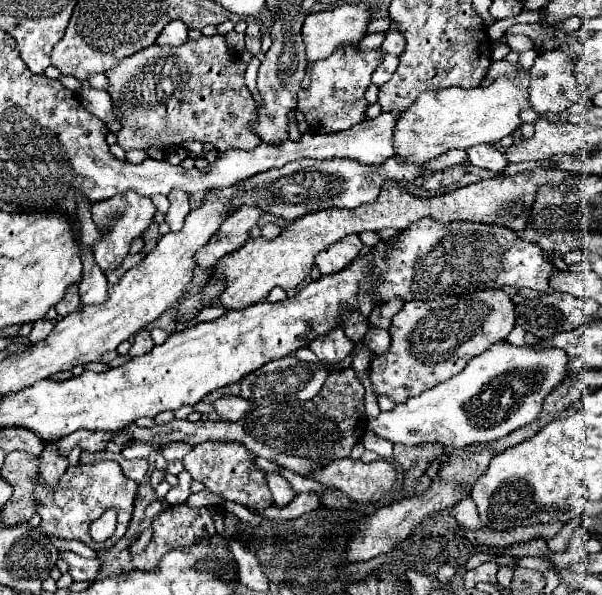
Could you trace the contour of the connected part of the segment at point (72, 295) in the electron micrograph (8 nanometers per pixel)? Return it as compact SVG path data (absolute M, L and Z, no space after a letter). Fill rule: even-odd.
M73 285L73 287L69 287L69 291L65 293L65 297L55 305L55 309L57 309L57 313L59 313L61 317L65 317L67 313L77 311L77 307L79 307L79 305L81 305L81 299L79 299L77 287Z

